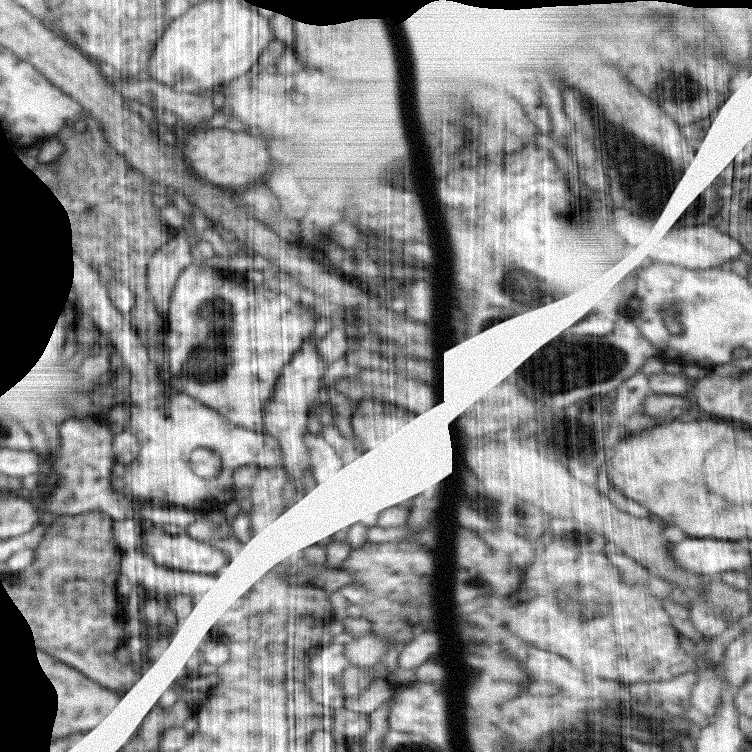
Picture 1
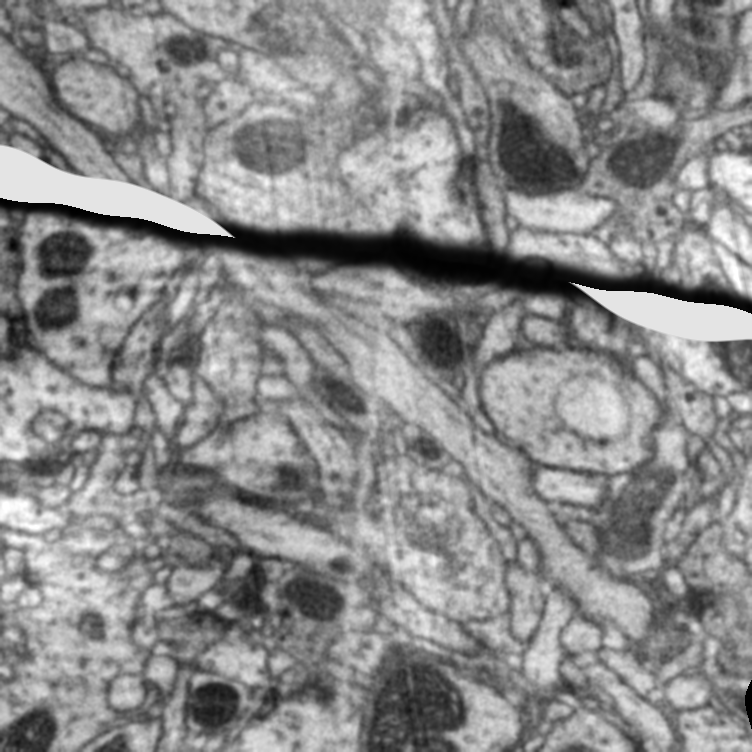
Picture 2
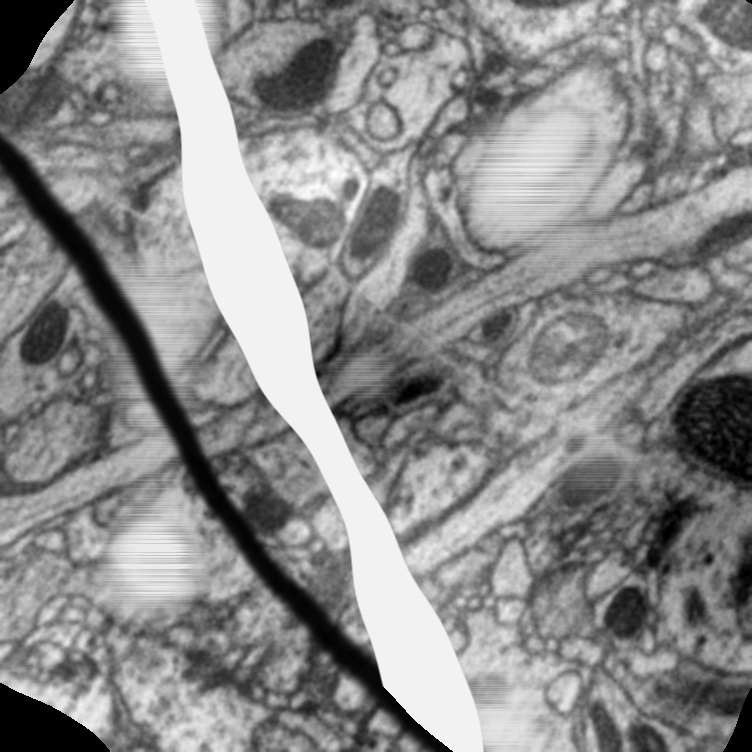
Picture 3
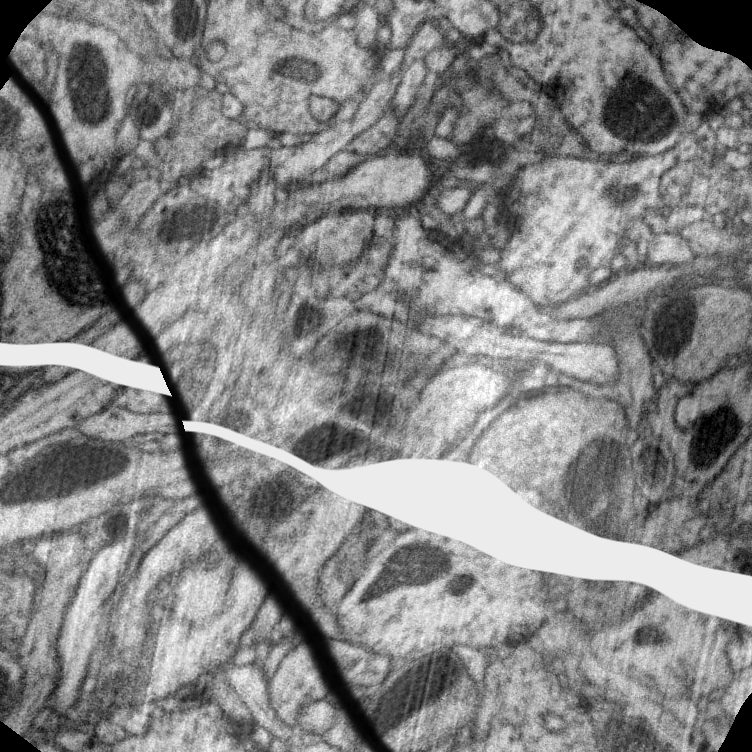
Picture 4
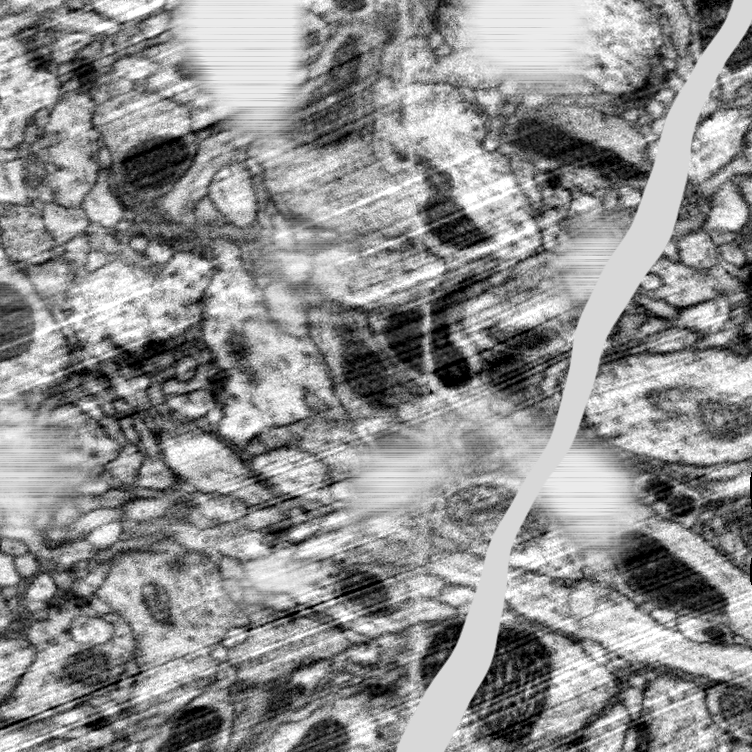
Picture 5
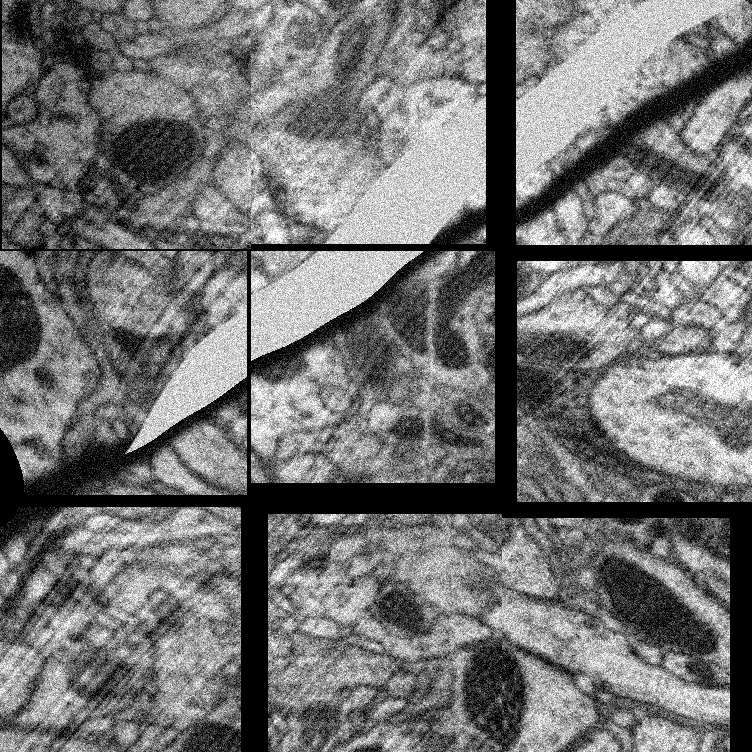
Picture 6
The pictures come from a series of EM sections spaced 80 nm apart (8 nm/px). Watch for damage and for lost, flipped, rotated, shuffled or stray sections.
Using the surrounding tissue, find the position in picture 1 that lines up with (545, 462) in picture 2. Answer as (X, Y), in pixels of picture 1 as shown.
(699, 533)

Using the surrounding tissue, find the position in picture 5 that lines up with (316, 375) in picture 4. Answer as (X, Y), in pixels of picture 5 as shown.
(413, 409)

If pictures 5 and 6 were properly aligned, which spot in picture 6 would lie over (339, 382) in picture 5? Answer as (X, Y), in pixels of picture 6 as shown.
(350, 374)

